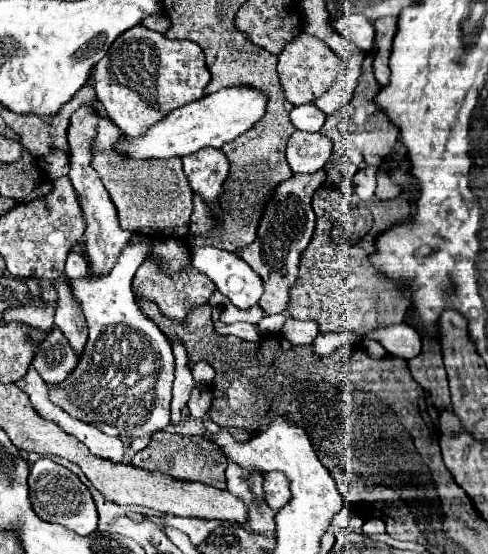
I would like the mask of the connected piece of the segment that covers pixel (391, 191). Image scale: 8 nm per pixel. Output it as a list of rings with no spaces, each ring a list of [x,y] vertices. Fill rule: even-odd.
[[[379,172],[379,174],[377,174],[377,190],[375,190],[375,196],[377,196],[379,200],[389,200],[389,198],[395,198],[395,196],[399,196],[399,194],[401,194],[401,186],[393,184],[387,174]]]

